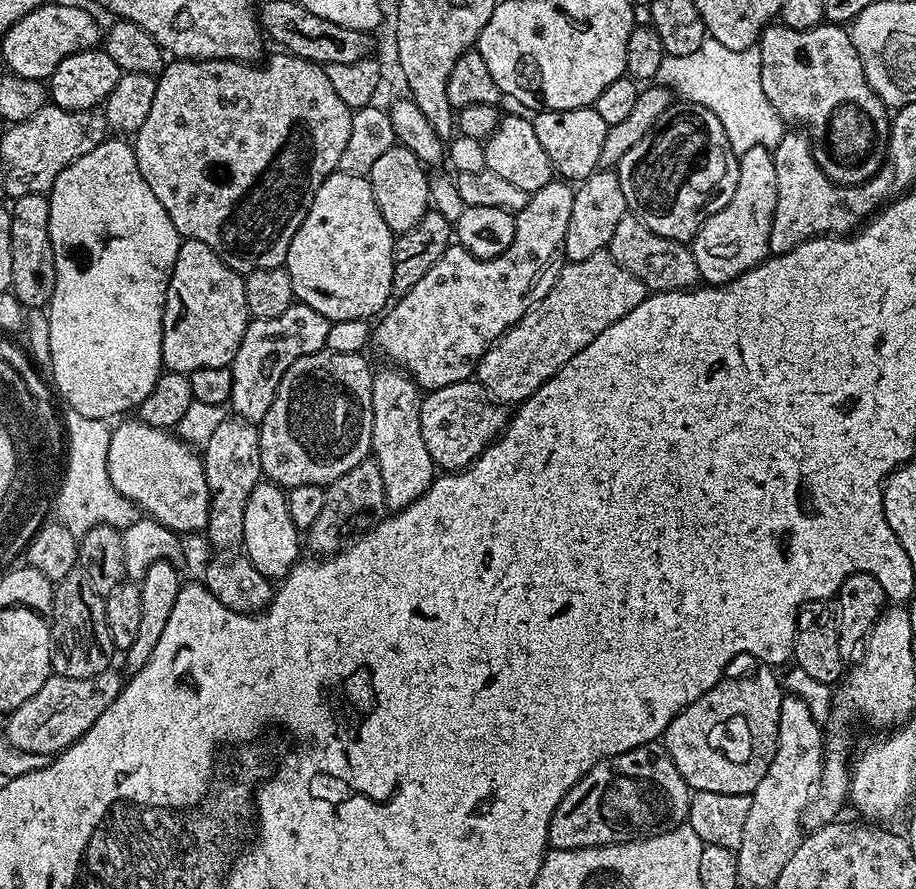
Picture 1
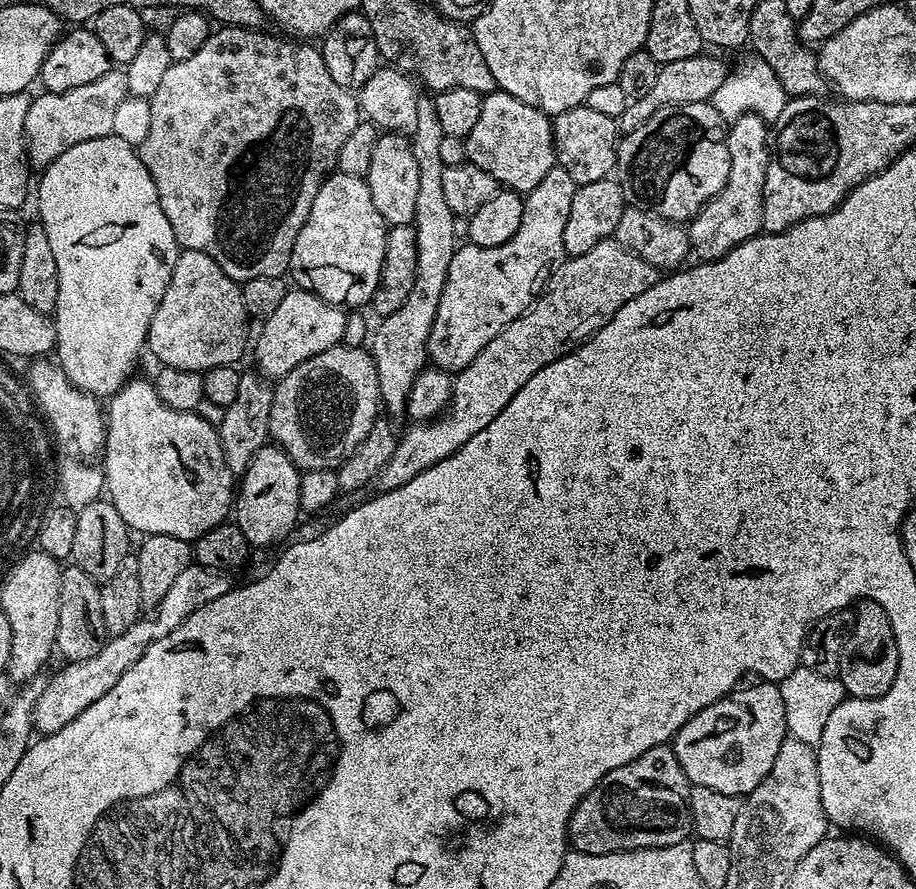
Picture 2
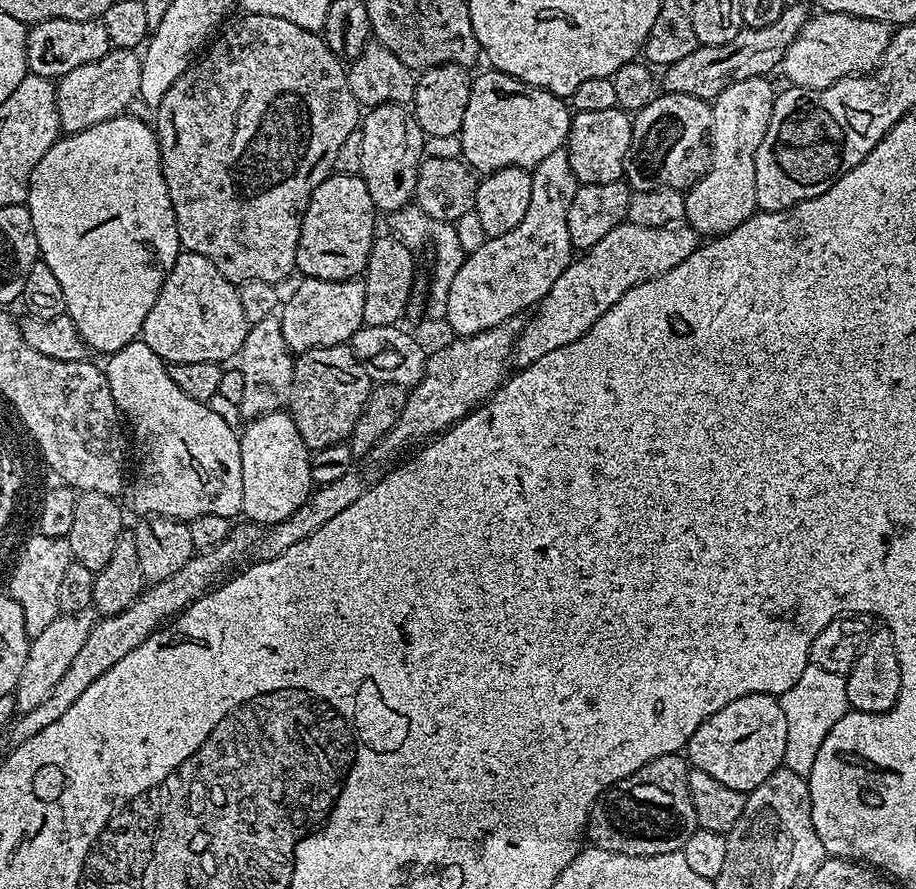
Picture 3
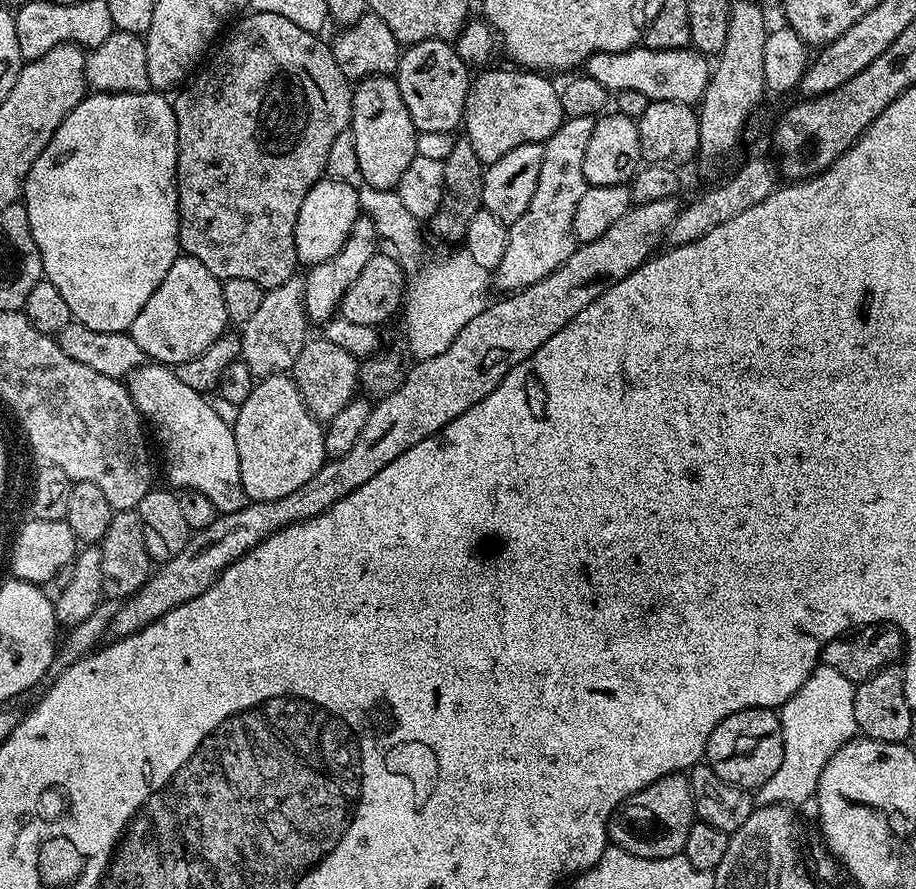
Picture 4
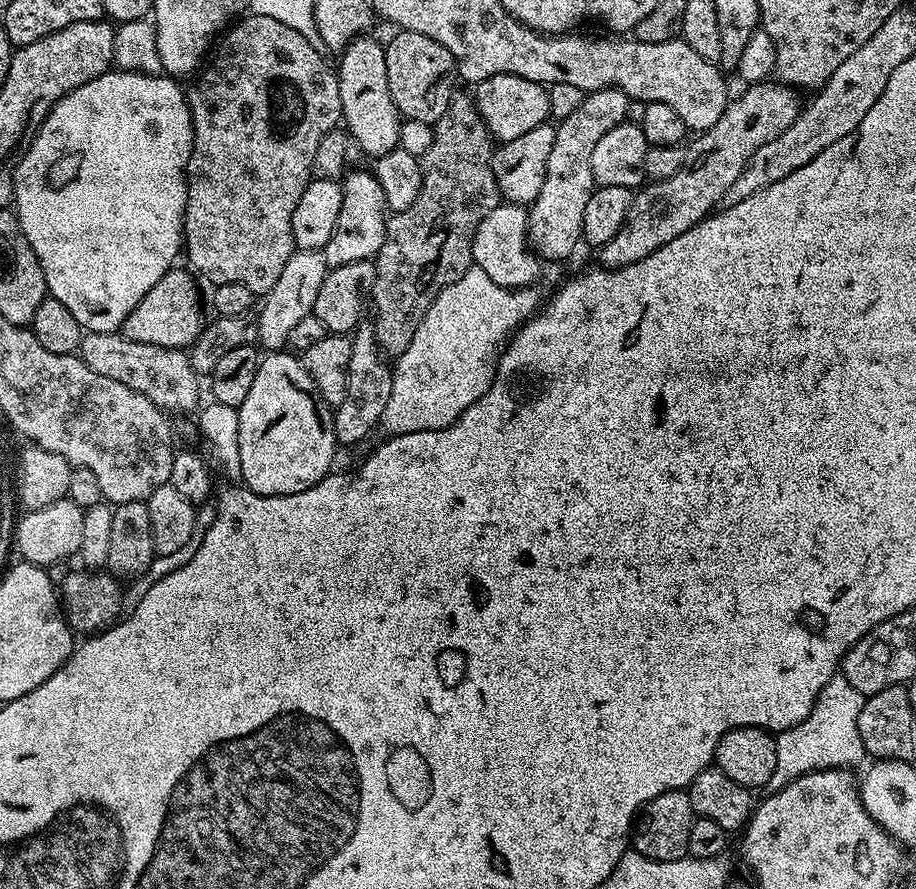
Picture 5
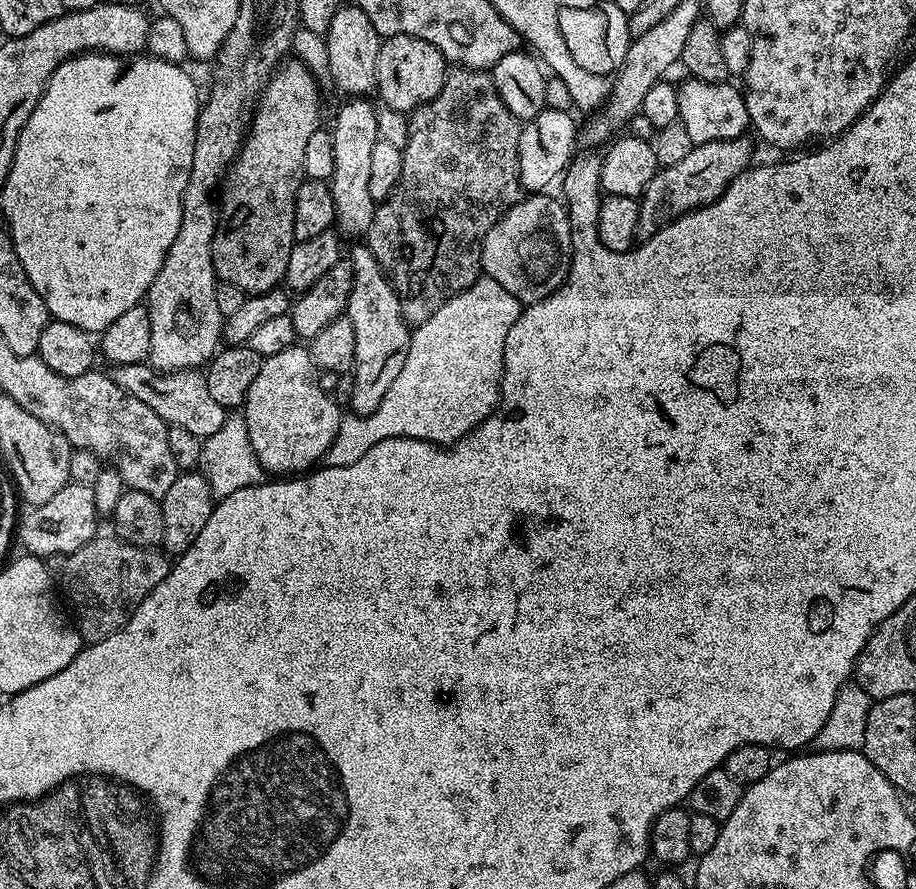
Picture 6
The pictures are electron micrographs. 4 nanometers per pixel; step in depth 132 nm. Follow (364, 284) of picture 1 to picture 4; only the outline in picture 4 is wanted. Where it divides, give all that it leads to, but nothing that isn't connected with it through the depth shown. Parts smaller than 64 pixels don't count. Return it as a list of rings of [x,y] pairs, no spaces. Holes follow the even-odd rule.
[[[331,178],[320,179],[306,194],[302,210],[298,210],[298,222],[294,226],[297,261],[301,265],[311,266],[338,254],[361,214],[360,194],[355,183]]]

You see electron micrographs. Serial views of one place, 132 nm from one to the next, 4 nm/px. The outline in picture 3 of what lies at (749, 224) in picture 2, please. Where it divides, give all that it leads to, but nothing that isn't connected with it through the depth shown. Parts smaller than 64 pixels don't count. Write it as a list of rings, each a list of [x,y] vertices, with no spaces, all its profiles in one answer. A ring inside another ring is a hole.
[[[759,76],[734,82],[711,101],[708,169],[697,184],[684,192],[684,220],[701,238],[725,236],[758,211],[754,194],[754,158],[758,146],[762,146],[762,138],[766,138],[766,126],[770,126],[770,114],[778,95],[770,81],[768,76]]]

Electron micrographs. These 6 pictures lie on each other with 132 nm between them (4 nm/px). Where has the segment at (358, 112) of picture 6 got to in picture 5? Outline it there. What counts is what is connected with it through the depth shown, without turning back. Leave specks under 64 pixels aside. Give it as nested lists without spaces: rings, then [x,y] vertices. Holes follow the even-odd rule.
[[[349,171],[343,177],[342,210],[338,210],[338,222],[334,225],[334,234],[330,234],[330,242],[322,250],[329,269],[346,266],[350,262],[372,260],[382,250],[382,242],[386,238],[388,225],[388,203],[386,194],[382,194],[382,186],[378,186],[375,175],[368,172]]]

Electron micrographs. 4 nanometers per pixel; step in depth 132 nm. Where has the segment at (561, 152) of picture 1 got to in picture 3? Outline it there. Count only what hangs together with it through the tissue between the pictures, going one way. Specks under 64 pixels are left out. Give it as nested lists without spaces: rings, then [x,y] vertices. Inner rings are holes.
[[[617,106],[610,110],[576,112],[568,131],[566,151],[570,170],[580,184],[597,184],[624,180],[624,163],[630,150],[633,117]]]

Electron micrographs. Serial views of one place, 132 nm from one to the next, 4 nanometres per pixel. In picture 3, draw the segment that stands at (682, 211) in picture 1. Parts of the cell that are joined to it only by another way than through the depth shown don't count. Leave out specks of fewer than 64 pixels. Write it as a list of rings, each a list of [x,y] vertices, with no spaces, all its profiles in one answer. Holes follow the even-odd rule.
[[[664,92],[656,94],[644,109],[635,113],[632,121],[630,150],[624,163],[624,180],[633,192],[649,192],[663,188],[687,190],[703,178],[708,169],[710,145],[708,131],[712,125],[712,105],[690,94]]]

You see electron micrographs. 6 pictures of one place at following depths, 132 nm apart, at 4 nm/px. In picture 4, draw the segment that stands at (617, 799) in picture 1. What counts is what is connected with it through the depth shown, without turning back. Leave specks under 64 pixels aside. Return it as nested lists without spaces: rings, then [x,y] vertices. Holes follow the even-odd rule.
[[[687,775],[667,776],[626,798],[612,811],[608,823],[608,838],[615,847],[638,858],[670,858],[683,853],[686,834],[694,823],[696,808],[692,805],[692,791]]]

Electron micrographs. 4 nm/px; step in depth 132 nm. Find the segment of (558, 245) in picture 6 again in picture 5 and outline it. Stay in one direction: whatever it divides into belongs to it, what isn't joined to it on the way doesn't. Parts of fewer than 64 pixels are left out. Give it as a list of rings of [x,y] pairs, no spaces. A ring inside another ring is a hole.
[[[502,202],[490,210],[474,234],[472,263],[475,267],[486,270],[486,275],[503,288],[515,290],[535,285],[540,276],[542,261],[528,243],[528,208]]]

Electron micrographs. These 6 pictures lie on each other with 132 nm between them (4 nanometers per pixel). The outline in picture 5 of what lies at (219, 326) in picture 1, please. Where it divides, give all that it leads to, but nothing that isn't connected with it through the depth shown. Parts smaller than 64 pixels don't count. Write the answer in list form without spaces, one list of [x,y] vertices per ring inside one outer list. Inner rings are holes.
[[[174,266],[154,286],[150,286],[150,294],[130,310],[124,319],[122,334],[134,342],[146,342],[150,346],[163,348],[187,349],[199,338],[200,331],[206,323],[206,315],[200,309],[200,292],[196,289],[197,277],[187,267]]]

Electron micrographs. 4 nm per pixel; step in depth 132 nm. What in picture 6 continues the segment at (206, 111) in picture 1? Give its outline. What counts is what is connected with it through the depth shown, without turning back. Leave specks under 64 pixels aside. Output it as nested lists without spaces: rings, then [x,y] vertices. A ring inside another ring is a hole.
[[[285,59],[268,79],[252,114],[252,126],[244,137],[244,145],[232,161],[219,189],[216,237],[212,243],[214,270],[223,283],[238,286],[246,294],[270,291],[283,281],[286,274],[286,262],[290,262],[290,250],[297,241],[294,202],[298,198],[298,186],[306,179],[302,166],[306,142],[310,134],[321,127],[320,100],[316,92],[318,88],[311,70],[300,60]]]

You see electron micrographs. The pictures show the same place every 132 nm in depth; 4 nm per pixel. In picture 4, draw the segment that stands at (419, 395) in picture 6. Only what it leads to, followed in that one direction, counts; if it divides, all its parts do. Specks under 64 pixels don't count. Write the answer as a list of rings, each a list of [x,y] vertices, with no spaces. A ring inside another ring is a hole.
[[[467,250],[459,251],[442,257],[440,261],[430,261],[413,280],[411,277],[410,283],[407,285],[402,317],[404,316],[404,324],[408,327],[409,349],[407,348],[407,351],[409,353],[412,351],[416,360],[434,358],[438,354],[442,354],[442,350],[446,350],[446,346],[450,346],[450,342],[454,342],[454,338],[458,338],[458,330],[462,330],[462,326],[466,326],[466,322],[470,322],[470,318],[474,318],[490,303],[490,295],[488,296],[489,269],[478,266],[477,260]]]

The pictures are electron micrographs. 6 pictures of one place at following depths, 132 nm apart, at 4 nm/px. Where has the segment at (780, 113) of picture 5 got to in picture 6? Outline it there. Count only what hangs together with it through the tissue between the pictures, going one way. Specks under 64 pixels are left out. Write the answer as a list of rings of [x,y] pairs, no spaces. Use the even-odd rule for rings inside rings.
[[[741,138],[697,144],[690,150],[690,154],[686,154],[686,158],[682,158],[682,162],[657,170],[654,178],[650,178],[650,186],[646,186],[643,196],[639,197],[639,235],[650,237],[686,213],[715,204],[716,199],[724,195],[730,182],[734,182],[734,178],[738,178],[738,174],[749,167],[752,148],[746,141]]]

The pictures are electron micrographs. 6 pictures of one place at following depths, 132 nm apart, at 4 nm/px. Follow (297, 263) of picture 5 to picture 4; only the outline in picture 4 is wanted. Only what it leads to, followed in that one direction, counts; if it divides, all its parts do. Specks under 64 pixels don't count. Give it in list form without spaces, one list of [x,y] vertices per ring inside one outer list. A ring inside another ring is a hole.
[[[299,275],[291,276],[282,286],[267,289],[258,310],[239,329],[240,359],[250,366],[253,376],[278,376],[287,373],[298,362],[304,345],[310,339],[310,321],[304,309],[304,282]]]

